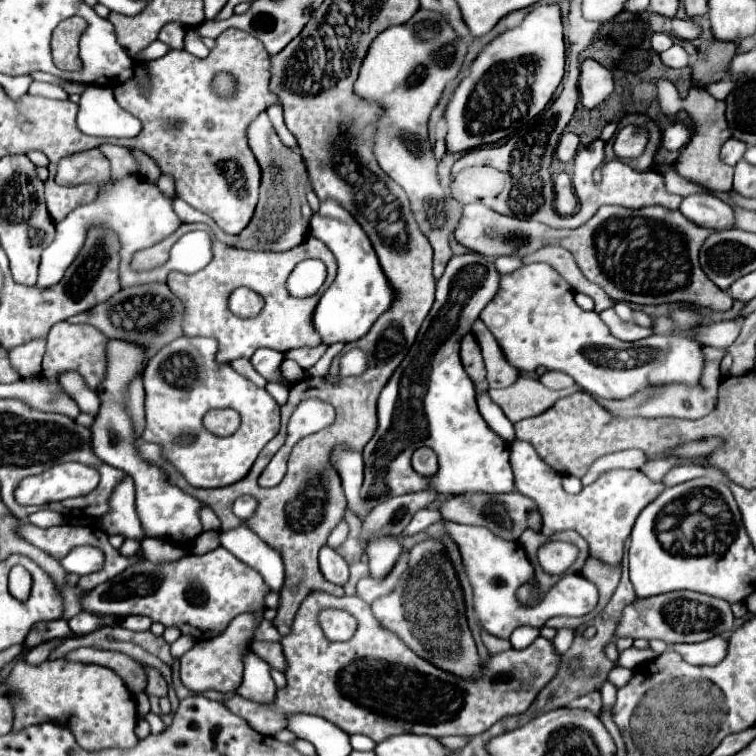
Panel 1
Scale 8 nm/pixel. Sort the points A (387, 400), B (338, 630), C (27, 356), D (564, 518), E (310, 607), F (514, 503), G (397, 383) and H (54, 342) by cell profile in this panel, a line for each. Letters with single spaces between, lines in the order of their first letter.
A G
B
C
D
E
F
H

